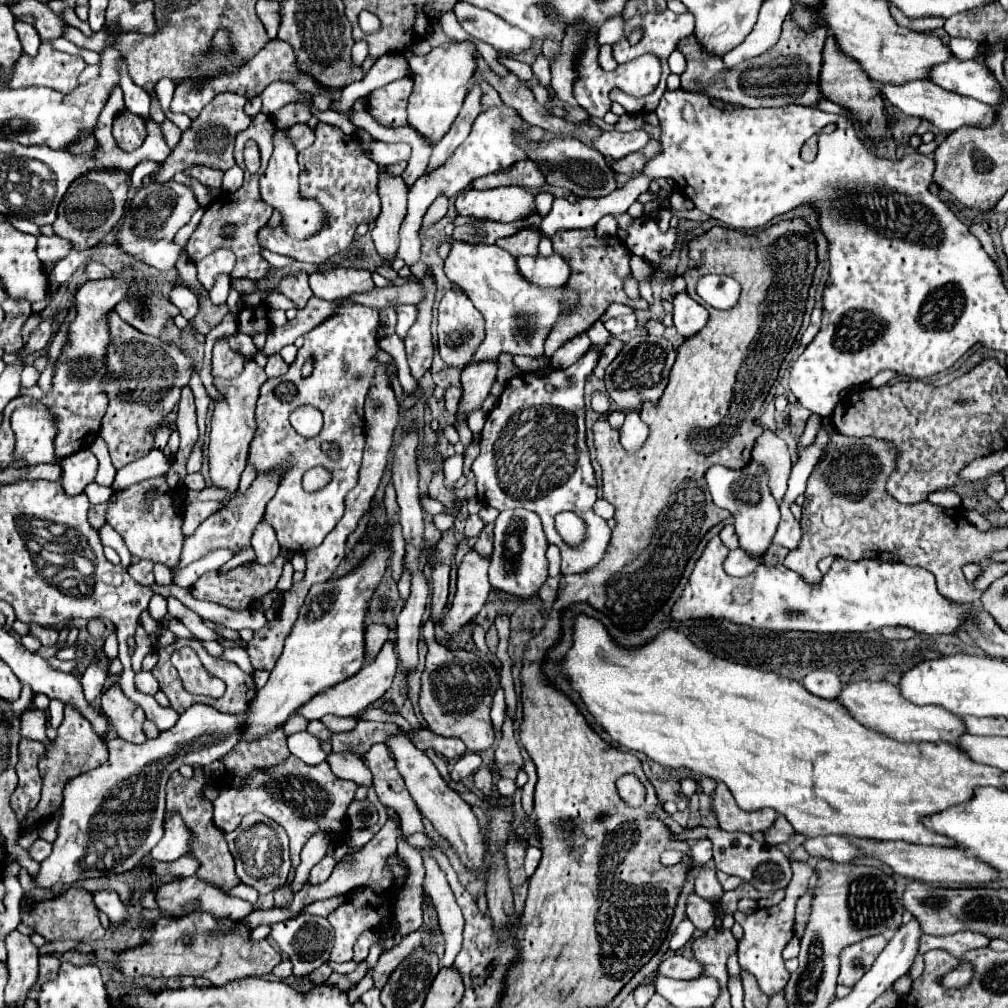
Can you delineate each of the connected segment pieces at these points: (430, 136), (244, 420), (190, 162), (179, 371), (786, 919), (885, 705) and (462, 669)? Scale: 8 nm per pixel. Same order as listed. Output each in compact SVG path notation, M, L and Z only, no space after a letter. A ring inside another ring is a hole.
M468 40L446 42L434 48L426 56L416 56L412 50L402 52L414 80L414 90L408 100L408 126L412 126L430 144L438 144L446 136L446 130L450 130L452 122L456 120L462 108L462 102L468 94L468 88L476 72L474 52L476 52L476 46Z
M246 362L244 372L234 378L234 380L222 380L216 378L214 384L216 388L224 394L222 402L216 402L214 416L212 416L212 432L210 432L210 446L208 446L208 456L210 456L210 476L214 486L224 488L228 492L238 490L240 474L246 466L248 460L248 450L250 442L256 432L256 400L258 400L258 390L266 382L264 370L256 362Z
M222 92L218 94L202 112L196 120L192 120L192 126L182 134L178 146L172 150L172 154L166 158L166 162L162 164L156 180L158 182L168 182L172 180L178 172L184 172L190 166L202 164L208 168L216 168L216 170L228 170L232 168L234 162L234 138L238 132L246 130L250 126L250 116L244 112L244 104L248 100L244 96L232 94L232 92Z
M116 312L108 316L112 342L108 346L110 370L122 370L120 376L110 372L104 380L110 404L102 418L100 436L108 444L108 451L116 470L152 450L152 432L162 424L166 414L178 404L180 390L190 382L190 370L196 362L182 348L162 342L160 338L146 336L120 320Z
M792 862L792 870L794 870L794 878L786 888L784 900L772 908L762 908L756 910L752 914L742 914L742 912L734 912L734 920L744 928L744 938L738 944L738 960L740 960L740 968L754 974L760 990L768 996L774 996L774 992L784 989L790 973L785 969L785 961L782 957L784 946L790 942L790 938L794 936L795 923L795 907L799 896L804 896L808 890L808 882L814 874L812 866L808 862Z
M856 682L848 684L838 702L850 710L850 714L866 724L872 730L880 730L882 734L896 738L900 742L926 740L926 742L952 742L958 734L966 734L966 726L962 726L962 716L942 710L942 706L918 706L910 704L910 700L902 698L898 686L888 682Z
M434 640L428 644L426 668L422 672L422 718L428 722L428 728L438 736L460 738L472 752L488 750L494 740L490 704L498 686L500 674L492 664L488 664L486 658L466 650L448 650Z

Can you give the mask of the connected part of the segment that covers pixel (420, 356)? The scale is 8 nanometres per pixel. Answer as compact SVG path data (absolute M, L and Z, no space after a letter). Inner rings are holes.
M428 274L424 278L418 278L416 282L422 284L424 298L416 306L418 308L418 318L408 330L408 336L404 340L406 344L406 356L408 356L408 366L410 374L414 380L420 380L432 366L432 356L434 356L434 344L432 344L432 304L434 304L434 294L436 294L436 282L434 276Z

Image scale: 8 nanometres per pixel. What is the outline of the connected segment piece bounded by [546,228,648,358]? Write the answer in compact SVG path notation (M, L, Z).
M590 228L590 230L558 230L558 234L552 236L552 244L554 244L554 252L564 256L564 260L572 268L572 276L570 276L566 288L580 292L580 304L578 304L578 310L574 310L570 316L562 318L550 332L550 336L546 340L546 358L552 358L552 354L564 342L586 332L606 312L606 308L614 302L626 304L634 310L648 308L648 302L642 296L636 300L630 300L626 296L626 292L622 290L622 282L630 274L630 250L626 250L626 244L620 238L612 238L612 236L598 238L594 228Z

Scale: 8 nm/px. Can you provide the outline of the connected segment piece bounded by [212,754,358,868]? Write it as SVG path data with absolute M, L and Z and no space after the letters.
M292 754L276 766L254 770L238 786L226 786L226 782L222 782L220 778L216 784L220 794L216 800L212 800L214 824L222 832L232 832L240 826L242 816L252 810L270 816L288 832L292 868L300 864L300 852L308 838L316 832L326 832L330 838L346 834L348 826L344 824L344 814L348 804L354 800L354 792L358 788L354 782L338 780L326 762L318 766L308 766Z

